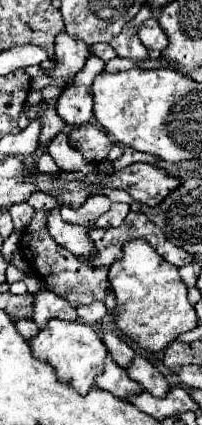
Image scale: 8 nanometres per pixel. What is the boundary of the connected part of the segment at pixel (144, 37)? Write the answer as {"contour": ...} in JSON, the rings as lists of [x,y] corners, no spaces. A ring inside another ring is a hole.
{"contour":[[[155,17],[147,19],[147,21],[141,25],[141,29],[139,29],[139,39],[141,39],[141,43],[143,43],[147,49],[159,49],[159,51],[163,51],[163,49],[167,47],[167,35],[165,35],[165,31],[161,29],[161,25],[159,25],[159,21],[157,21]]]}

